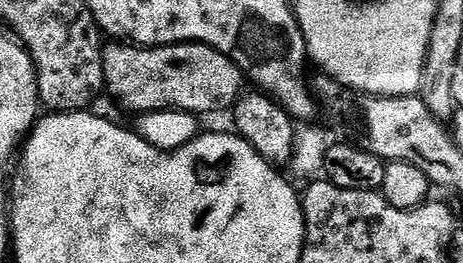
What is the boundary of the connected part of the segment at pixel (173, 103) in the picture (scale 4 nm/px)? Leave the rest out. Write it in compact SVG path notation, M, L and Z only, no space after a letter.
M111 41L103 49L103 78L109 95L127 111L185 111L188 115L204 117L210 111L230 112L244 94L245 76L240 67L215 47L204 43L175 43L166 47L141 47L126 41Z

